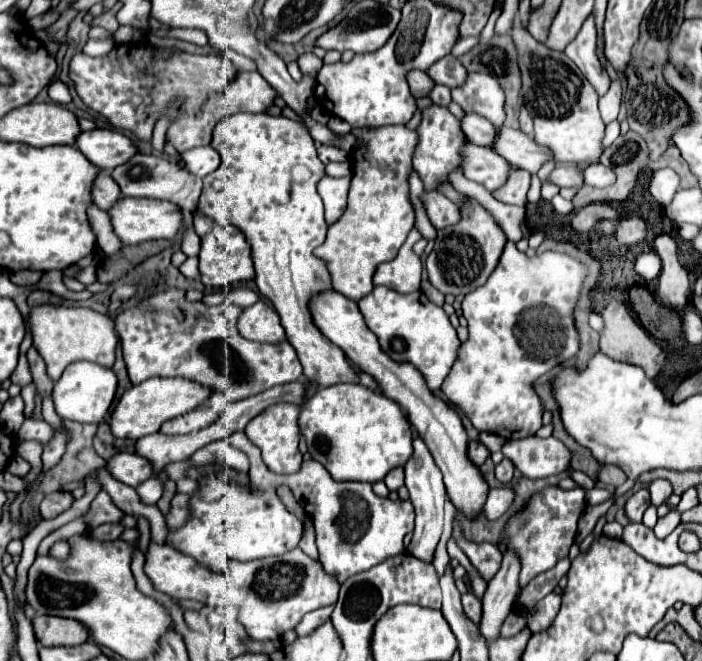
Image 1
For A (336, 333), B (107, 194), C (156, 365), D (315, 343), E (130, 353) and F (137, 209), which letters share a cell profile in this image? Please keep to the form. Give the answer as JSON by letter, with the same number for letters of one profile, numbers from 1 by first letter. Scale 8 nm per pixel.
{"A":1,"B":2,"C":3,"D":4,"E":3,"F":5}

